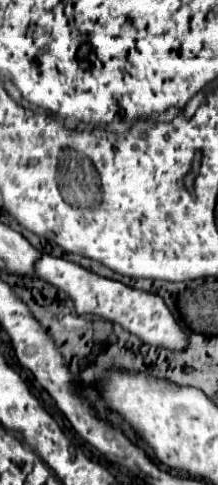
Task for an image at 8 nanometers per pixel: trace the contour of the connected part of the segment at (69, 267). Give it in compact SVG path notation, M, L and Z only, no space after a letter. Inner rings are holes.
M41 256L39 264L37 264L37 274L45 282L49 282L49 284L61 288L65 294L69 294L73 298L79 314L91 312L91 314L97 314L105 320L113 320L113 322L121 324L125 330L129 330L131 334L139 336L141 340L155 344L155 346L169 348L169 350L181 350L187 344L187 336L185 336L183 328L171 316L165 302L157 294L149 294L143 290L129 288L121 282L101 278L101 276L97 276L73 262L67 262L63 258L53 258L53 256Z

